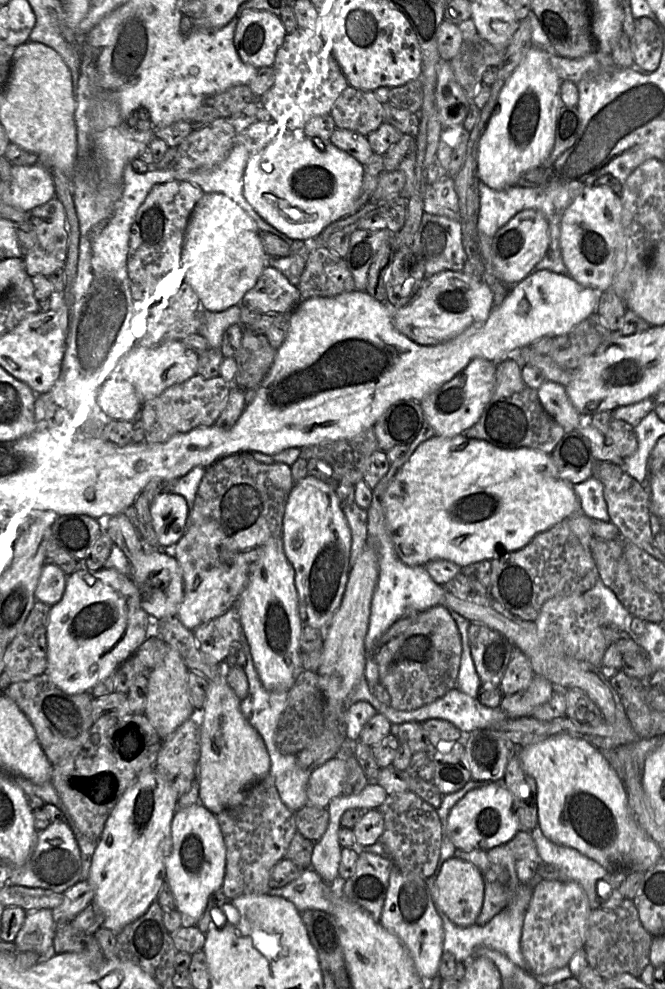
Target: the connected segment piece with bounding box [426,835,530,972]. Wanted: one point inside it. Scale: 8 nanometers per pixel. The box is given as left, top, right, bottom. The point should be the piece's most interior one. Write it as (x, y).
(503, 933)

